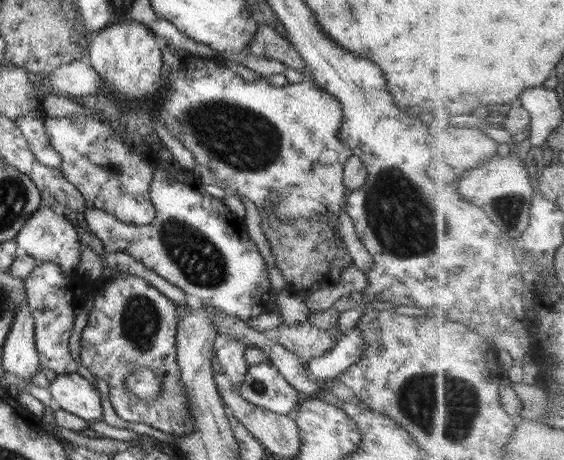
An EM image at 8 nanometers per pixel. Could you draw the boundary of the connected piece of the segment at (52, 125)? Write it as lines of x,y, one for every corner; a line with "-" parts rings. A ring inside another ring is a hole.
76,115
61,119
47,117
44,128
52,148
62,158
58,170
86,200
127,224
148,225
156,219
149,194
154,169
142,154
124,143
112,126
99,119

